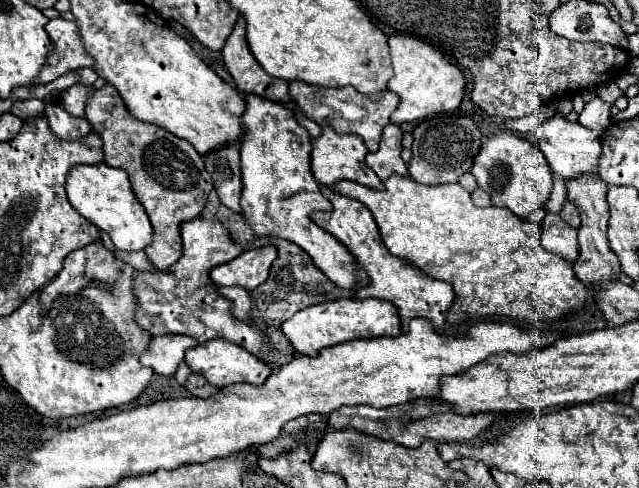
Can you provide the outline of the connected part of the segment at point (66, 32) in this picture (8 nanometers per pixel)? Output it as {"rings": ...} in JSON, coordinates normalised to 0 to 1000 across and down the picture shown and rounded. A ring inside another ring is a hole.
{"rings":[[[100,37],[78,41],[72,49],[72,66],[81,78],[85,107],[78,111],[72,135],[50,174],[74,172],[88,164],[91,156],[97,156],[103,143],[119,143],[119,139],[147,131],[147,123],[141,115],[135,115],[135,107],[131,107],[125,66],[116,45],[100,41]]]}

